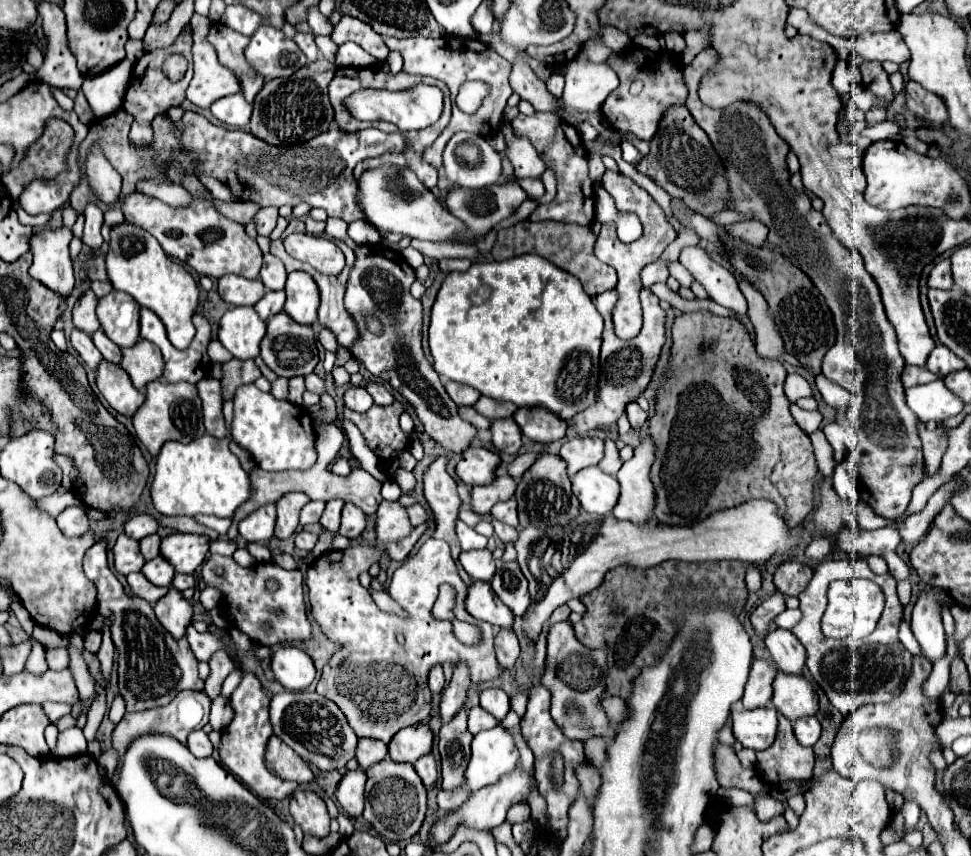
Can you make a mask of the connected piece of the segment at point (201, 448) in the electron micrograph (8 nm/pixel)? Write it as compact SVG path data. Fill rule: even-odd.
M202 435L198 439L194 439L192 443L184 445L178 441L166 441L160 449L158 461L156 461L156 473L150 485L150 495L152 495L152 503L156 507L156 511L160 511L162 515L216 515L216 517L232 517L234 509L250 497L250 481L248 481L248 473L240 467L238 457L228 449L228 441L226 439L214 439L212 435Z

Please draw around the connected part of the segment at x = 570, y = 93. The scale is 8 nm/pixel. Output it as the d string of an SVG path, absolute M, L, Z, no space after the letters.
M574 59L572 63L568 63L566 87L560 97L564 113L568 117L598 113L606 97L616 87L618 75L608 65Z

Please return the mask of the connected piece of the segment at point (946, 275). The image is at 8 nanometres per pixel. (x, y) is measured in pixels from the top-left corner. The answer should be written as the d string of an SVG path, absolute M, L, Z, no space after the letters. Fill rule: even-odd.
M942 259L930 273L928 277L928 285L934 289L952 289L954 287L954 279L950 273L950 259Z

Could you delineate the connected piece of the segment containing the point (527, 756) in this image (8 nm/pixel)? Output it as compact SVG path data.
M512 731L514 740L516 741L516 747L520 753L520 763L522 768L527 772L533 772L534 770L534 756L529 748L528 744L522 737L521 732Z

